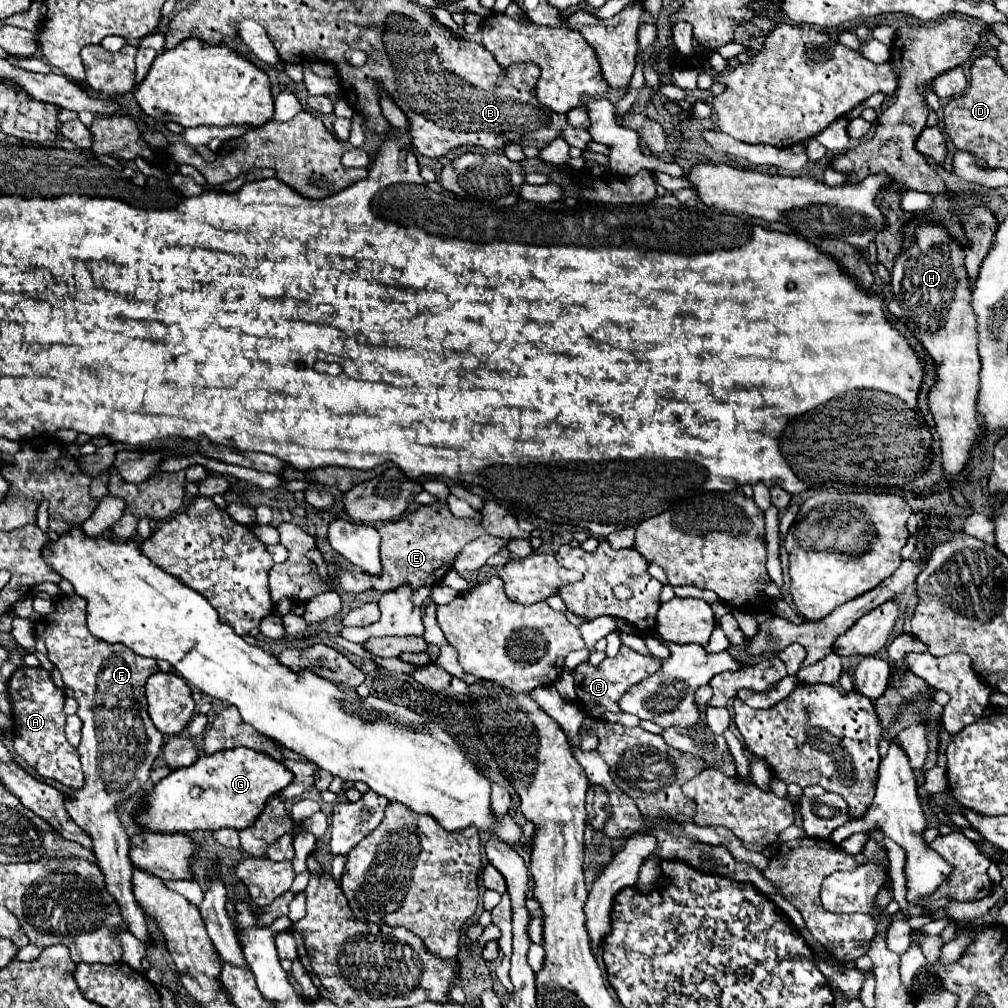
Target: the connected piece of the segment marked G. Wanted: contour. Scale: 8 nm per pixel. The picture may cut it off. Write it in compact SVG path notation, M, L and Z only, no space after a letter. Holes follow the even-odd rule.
M233 748L215 754L201 754L197 762L187 768L173 770L147 794L145 806L137 820L141 826L157 832L249 828L267 806L267 800L289 786L291 780L293 772L265 752L251 748ZM191 784L195 784L194 791L189 791ZM204 790L205 796L201 798Z

